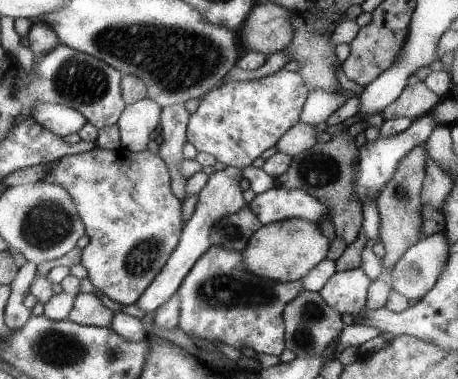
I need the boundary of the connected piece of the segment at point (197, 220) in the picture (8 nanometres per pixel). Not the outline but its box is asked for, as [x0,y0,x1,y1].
[136,166,245,315]

